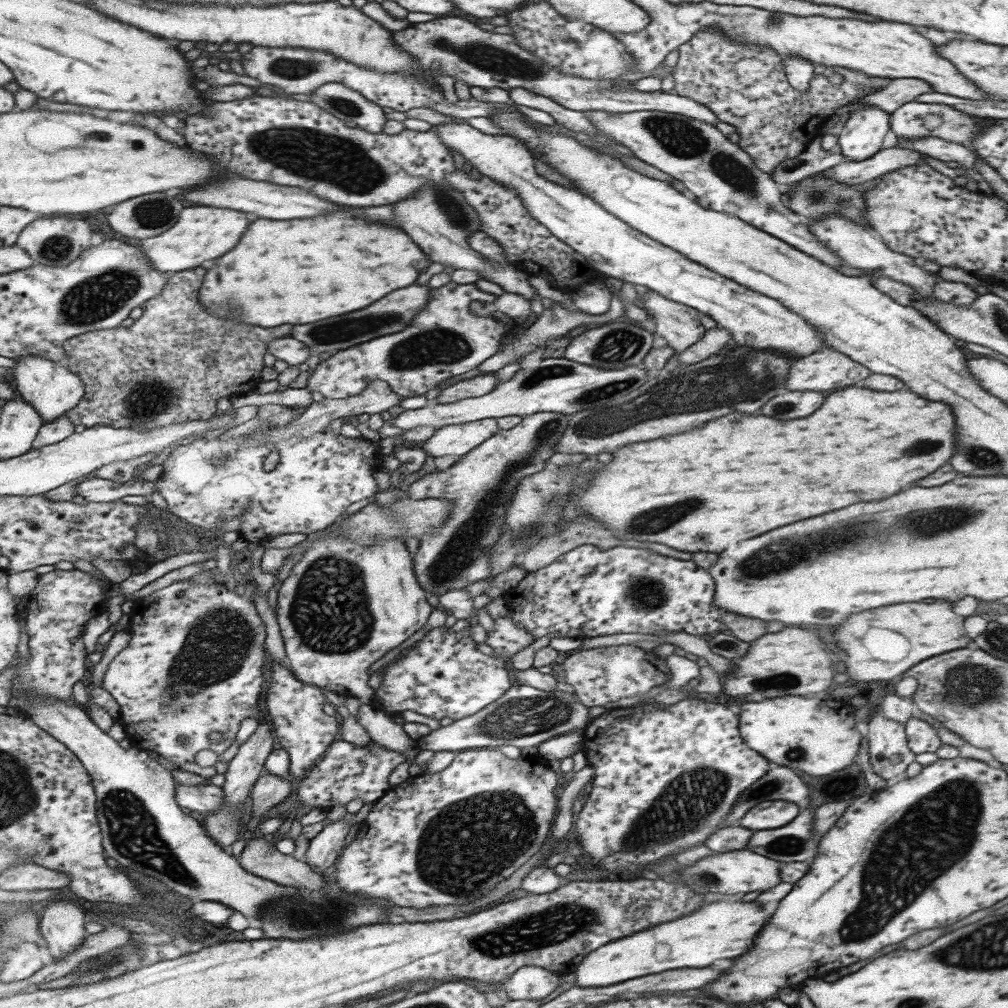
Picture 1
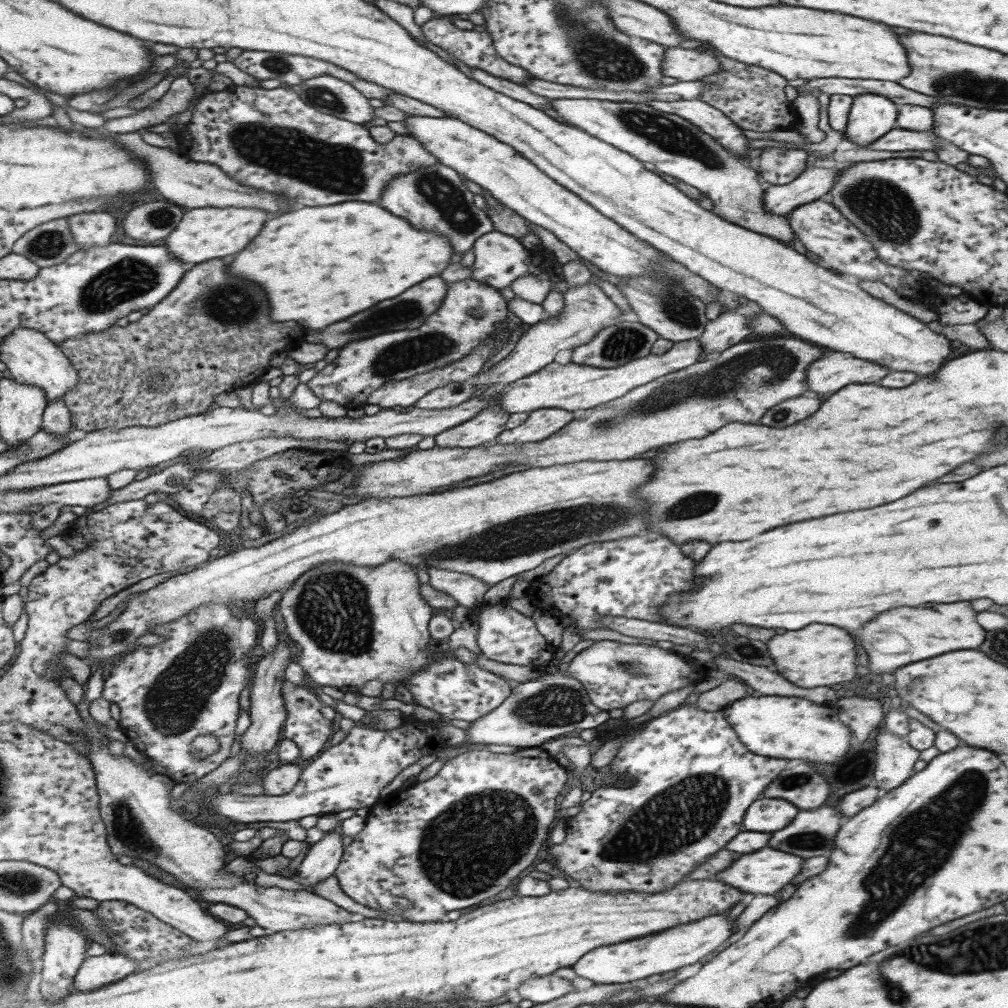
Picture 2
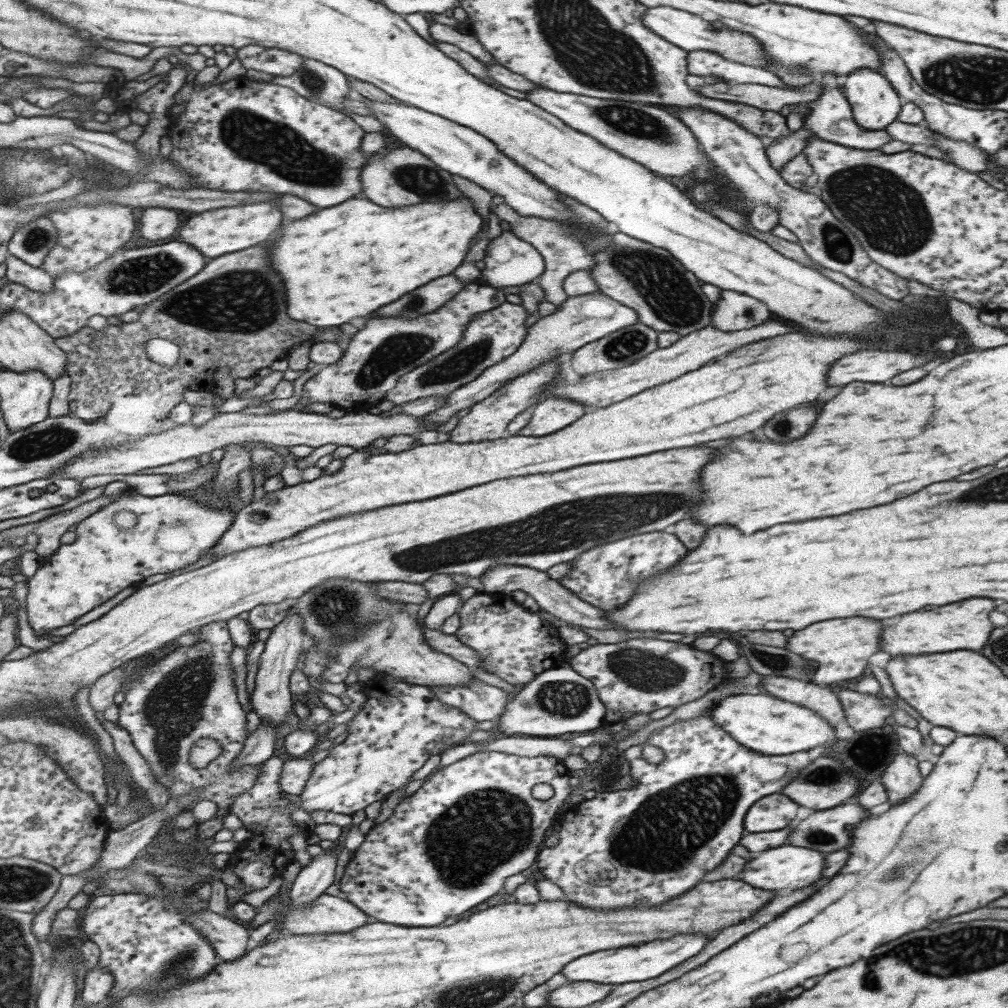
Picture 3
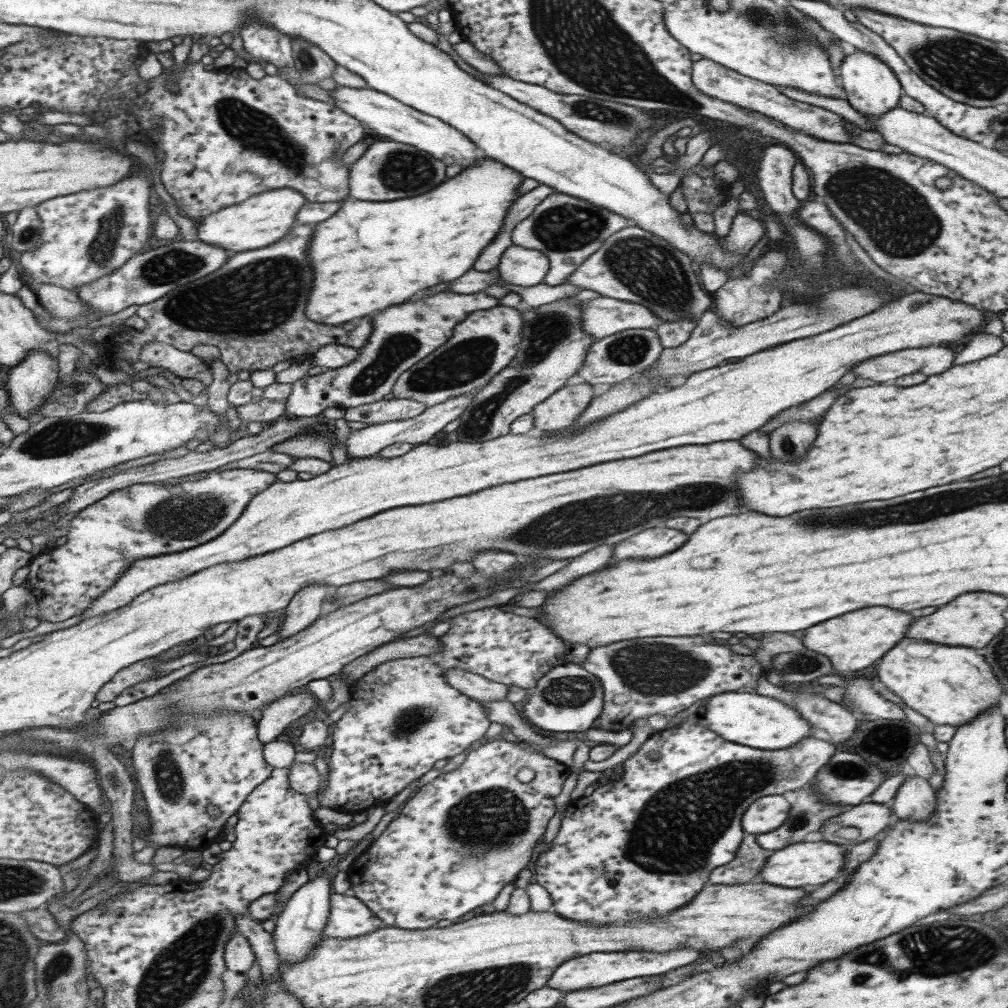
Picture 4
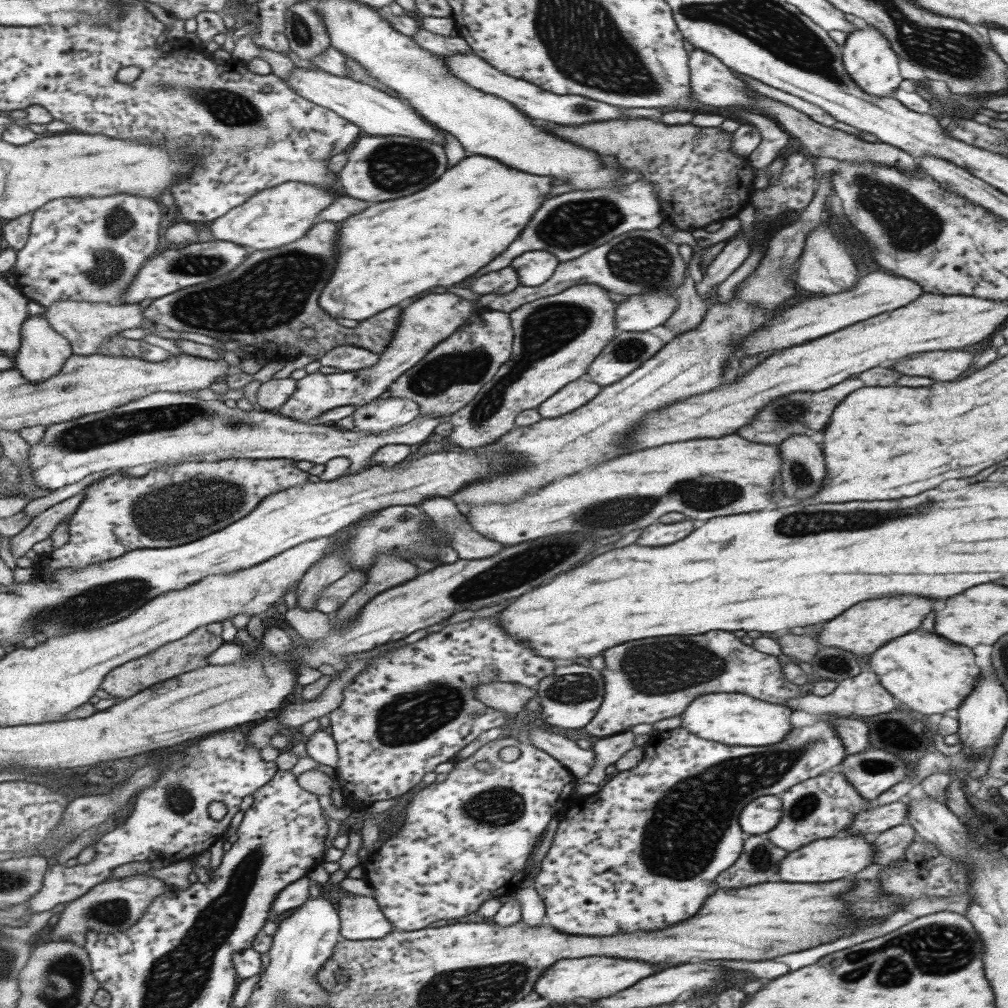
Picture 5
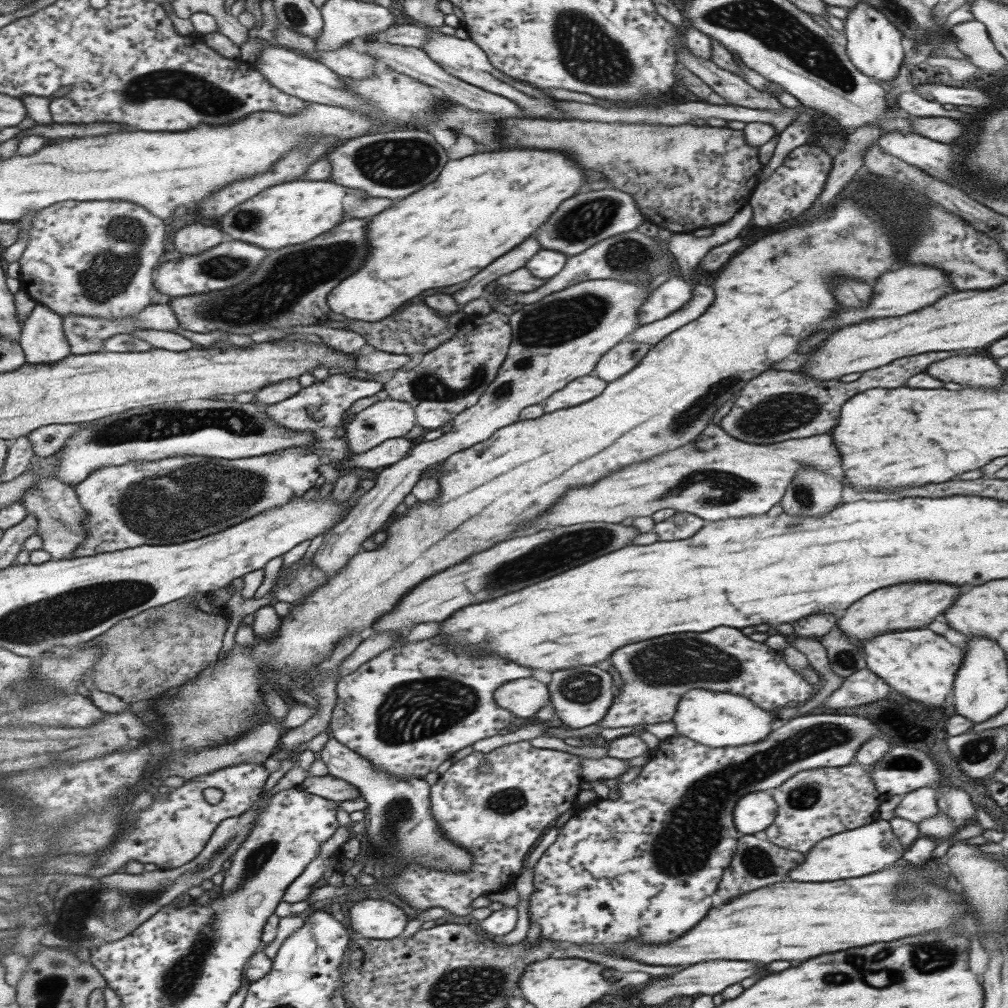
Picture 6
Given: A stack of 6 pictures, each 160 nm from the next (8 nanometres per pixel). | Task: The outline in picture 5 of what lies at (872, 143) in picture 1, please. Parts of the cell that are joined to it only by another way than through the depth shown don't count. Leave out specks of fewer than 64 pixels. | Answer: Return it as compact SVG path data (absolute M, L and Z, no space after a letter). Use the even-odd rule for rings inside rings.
M873 26L853 29L844 40L841 62L851 80L863 92L874 97L889 97L899 86L902 78L898 71L898 57L893 53L885 35Z

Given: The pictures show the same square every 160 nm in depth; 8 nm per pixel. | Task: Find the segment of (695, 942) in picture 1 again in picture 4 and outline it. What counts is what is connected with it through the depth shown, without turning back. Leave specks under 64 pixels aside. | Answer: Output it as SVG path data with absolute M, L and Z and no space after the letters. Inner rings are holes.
M683 948L683 950L673 950L673 952L665 952L665 954L647 954L647 952L619 952L619 954L589 954L585 958L571 958L563 962L555 968L550 974L549 982L545 987L557 989L562 994L571 992L571 990L581 990L585 986L603 986L603 984L611 984L611 982L619 982L619 980L627 980L627 978L639 978L639 976L655 976L655 974L663 974L667 970L691 964L697 960L697 952L691 948Z

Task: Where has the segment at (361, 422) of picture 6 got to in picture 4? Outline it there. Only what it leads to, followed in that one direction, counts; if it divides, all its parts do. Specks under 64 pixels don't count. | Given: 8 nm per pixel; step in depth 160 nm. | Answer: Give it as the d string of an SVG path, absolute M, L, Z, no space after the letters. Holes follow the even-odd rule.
M406 398L381 399L377 402L348 408L343 417L347 421L366 422L368 425L375 425L413 418L421 414L425 407L427 406L420 402Z

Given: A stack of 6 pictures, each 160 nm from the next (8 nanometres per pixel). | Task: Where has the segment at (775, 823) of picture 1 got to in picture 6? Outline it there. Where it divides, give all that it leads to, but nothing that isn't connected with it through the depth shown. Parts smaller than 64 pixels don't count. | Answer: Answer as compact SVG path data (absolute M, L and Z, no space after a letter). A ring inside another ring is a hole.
M753 792L741 796L737 806L733 806L733 824L738 832L753 834L765 830L775 816L775 802L765 792Z

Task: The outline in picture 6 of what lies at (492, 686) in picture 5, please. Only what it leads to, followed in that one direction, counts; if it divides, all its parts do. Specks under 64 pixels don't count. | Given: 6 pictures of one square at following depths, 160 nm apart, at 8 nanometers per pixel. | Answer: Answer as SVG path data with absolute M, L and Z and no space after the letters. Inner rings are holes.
M517 678L493 691L497 706L517 718L529 718L549 702L547 686L535 678Z

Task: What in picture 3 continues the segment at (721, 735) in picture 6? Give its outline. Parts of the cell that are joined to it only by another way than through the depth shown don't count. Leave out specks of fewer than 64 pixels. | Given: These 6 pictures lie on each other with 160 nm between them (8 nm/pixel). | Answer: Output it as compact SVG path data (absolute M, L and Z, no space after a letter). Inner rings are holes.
M735 693L735 696L719 700L711 710L709 716L717 722L735 742L745 748L751 748L761 754L791 754L821 746L833 739L833 726L821 720L811 710L773 698L765 694Z

